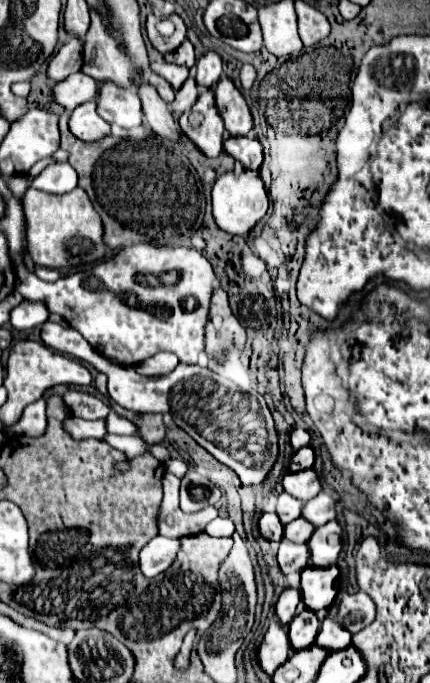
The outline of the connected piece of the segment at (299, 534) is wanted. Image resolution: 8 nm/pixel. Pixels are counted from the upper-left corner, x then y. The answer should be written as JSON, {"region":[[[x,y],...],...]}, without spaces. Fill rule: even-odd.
{"region":[[[300,517],[300,519],[294,519],[292,523],[284,525],[284,539],[292,541],[292,543],[306,543],[310,539],[312,531],[314,531],[314,527],[304,517]]]}

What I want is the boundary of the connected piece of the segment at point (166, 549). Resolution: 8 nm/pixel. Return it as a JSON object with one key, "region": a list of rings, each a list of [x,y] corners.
{"region":[[[154,537],[152,541],[148,541],[142,551],[140,551],[140,571],[146,579],[156,577],[158,573],[166,571],[176,553],[178,553],[178,539],[168,539],[168,537]]]}

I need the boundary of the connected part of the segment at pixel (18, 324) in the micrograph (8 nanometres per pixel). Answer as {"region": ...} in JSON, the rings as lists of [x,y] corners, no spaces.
{"region":[[[22,301],[18,307],[10,311],[8,325],[12,331],[28,331],[32,327],[42,325],[48,319],[48,309],[42,301],[32,303],[32,301]]]}

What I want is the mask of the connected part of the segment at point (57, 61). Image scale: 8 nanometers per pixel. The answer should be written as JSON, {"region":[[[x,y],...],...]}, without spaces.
{"region":[[[72,37],[66,45],[60,47],[60,51],[50,59],[48,63],[48,69],[46,69],[46,75],[52,79],[52,81],[62,81],[66,79],[68,75],[72,73],[78,73],[80,71],[80,61],[82,57],[82,41],[78,41],[76,37]]]}

